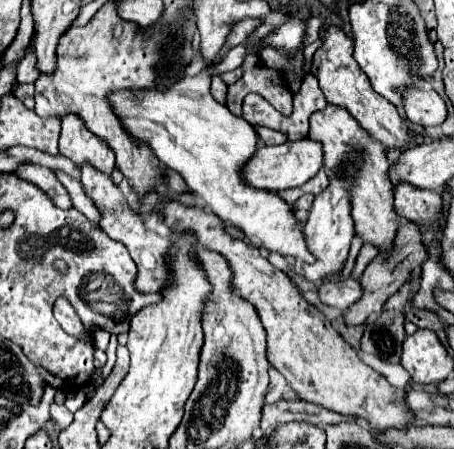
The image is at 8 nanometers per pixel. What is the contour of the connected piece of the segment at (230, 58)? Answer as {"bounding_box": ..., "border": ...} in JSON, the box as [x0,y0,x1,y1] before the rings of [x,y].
{"bounding_box":[215,45,253,73],"border":[[[239,45],[239,47],[233,47],[229,53],[227,53],[227,57],[223,59],[223,63],[219,63],[217,67],[215,67],[215,73],[225,73],[225,71],[233,71],[233,69],[237,69],[237,67],[241,67],[241,63],[245,61],[245,57],[247,57],[247,53],[251,53],[253,49],[249,47],[249,45]]]}

